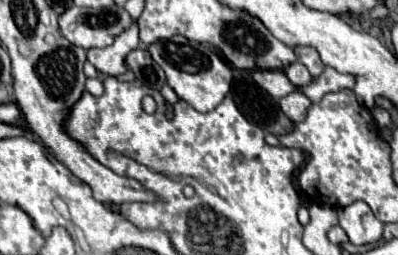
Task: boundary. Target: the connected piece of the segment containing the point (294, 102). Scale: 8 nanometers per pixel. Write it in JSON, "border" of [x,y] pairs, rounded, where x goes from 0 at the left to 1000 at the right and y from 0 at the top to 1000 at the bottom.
{"border":[[[729,365],[729,373],[709,380],[698,412],[704,412],[709,443],[714,443],[729,475],[749,482],[749,475],[764,475],[764,467],[769,467],[769,427],[779,420],[779,404],[784,404],[784,396],[779,396],[764,365]]]}

